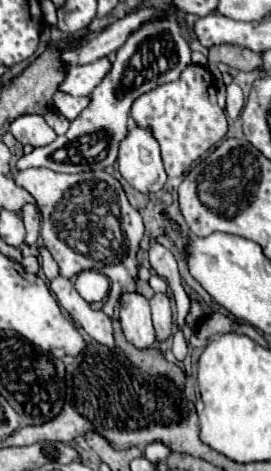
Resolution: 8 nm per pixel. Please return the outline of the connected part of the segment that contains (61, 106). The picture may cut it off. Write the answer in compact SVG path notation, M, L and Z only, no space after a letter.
M57 91L53 95L53 105L55 109L69 121L73 121L85 107L87 107L87 101L91 101L89 97L71 97L63 91Z

